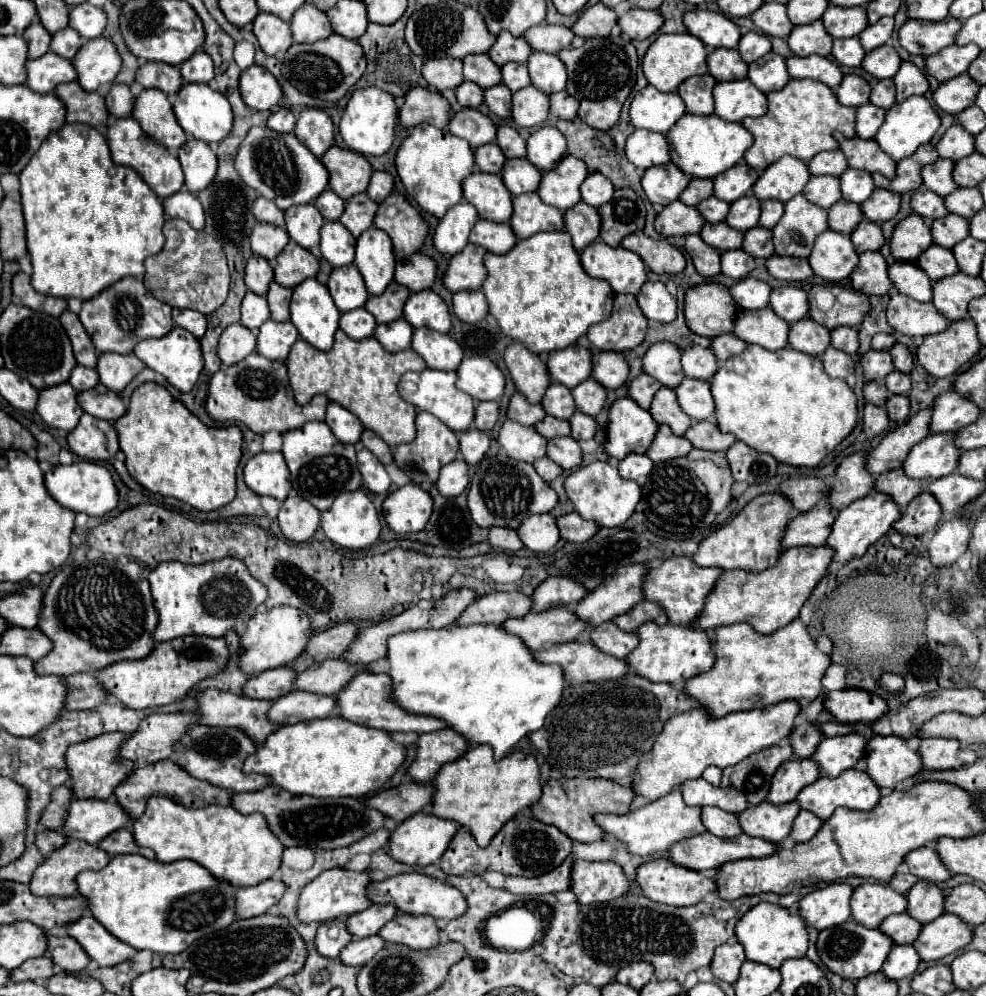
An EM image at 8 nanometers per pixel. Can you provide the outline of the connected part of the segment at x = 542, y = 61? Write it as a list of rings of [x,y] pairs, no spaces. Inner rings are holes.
[[[533,52],[531,58],[527,60],[527,68],[529,68],[531,84],[535,84],[541,92],[553,90],[553,92],[547,92],[547,94],[555,94],[555,92],[565,90],[567,68],[557,54]]]

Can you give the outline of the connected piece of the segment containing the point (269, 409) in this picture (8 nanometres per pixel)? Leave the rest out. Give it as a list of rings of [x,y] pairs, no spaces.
[[[255,352],[247,356],[243,362],[235,366],[223,366],[219,372],[213,374],[209,382],[207,412],[215,420],[243,422],[257,434],[265,434],[269,430],[277,430],[283,434],[303,426],[305,422],[323,420],[327,404],[329,400],[323,394],[319,394],[307,406],[297,404],[297,412],[295,412],[295,398],[293,398],[293,390],[289,388],[287,368],[281,362],[273,362]]]

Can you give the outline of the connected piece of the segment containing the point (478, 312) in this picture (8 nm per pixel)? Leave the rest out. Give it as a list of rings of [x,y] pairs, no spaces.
[[[481,290],[457,292],[453,296],[453,312],[465,324],[477,324],[487,316],[489,304]]]

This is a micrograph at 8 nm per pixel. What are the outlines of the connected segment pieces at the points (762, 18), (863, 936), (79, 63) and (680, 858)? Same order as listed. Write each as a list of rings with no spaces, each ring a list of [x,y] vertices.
[[[763,4],[757,12],[751,14],[751,20],[767,36],[787,38],[793,30],[785,4]]]
[[[847,920],[839,926],[827,928],[827,930],[819,932],[819,938],[817,938],[817,952],[823,960],[823,964],[831,972],[835,972],[835,974],[839,974],[841,978],[847,978],[847,980],[859,980],[867,974],[879,972],[893,946],[895,946],[893,938],[889,938],[881,930],[865,928],[861,924],[855,924],[853,920]]]
[[[99,36],[93,40],[85,40],[77,56],[73,58],[73,64],[83,90],[93,92],[101,86],[109,86],[115,82],[123,60],[115,44],[109,38]]]
[[[699,834],[699,836],[691,836],[685,838],[681,842],[677,842],[675,846],[669,848],[669,860],[675,862],[677,866],[689,868],[689,870],[709,870],[709,868],[719,868],[725,862],[733,862],[733,860],[743,860],[743,858],[759,858],[759,856],[769,856],[775,852],[775,844],[763,840],[763,838],[751,838],[747,834],[739,834],[735,838],[715,838],[713,834]]]

